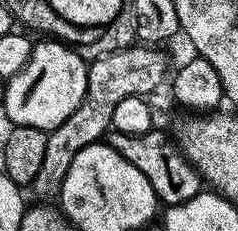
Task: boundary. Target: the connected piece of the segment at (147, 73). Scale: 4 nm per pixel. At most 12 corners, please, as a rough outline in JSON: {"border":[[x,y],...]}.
{"border":[[136,43],[88,62],[83,103],[48,130],[31,192],[56,198],[83,147],[110,132],[115,106],[148,98],[168,56]]}

